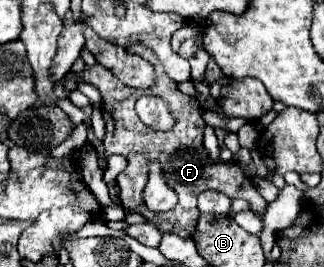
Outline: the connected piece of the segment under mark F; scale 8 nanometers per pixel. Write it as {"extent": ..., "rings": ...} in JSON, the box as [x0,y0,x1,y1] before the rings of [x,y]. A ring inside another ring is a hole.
{"extent":[84,44,266,238],"rings":[[[134,44],[128,48],[128,52],[134,52],[142,58],[146,58],[150,64],[156,66],[156,86],[148,88],[148,90],[138,90],[138,88],[128,88],[124,86],[110,70],[106,70],[104,66],[96,64],[96,66],[86,66],[84,70],[84,80],[92,86],[98,88],[100,96],[102,96],[102,118],[104,118],[104,124],[106,124],[106,134],[104,134],[104,152],[98,156],[98,164],[102,170],[108,168],[108,158],[114,156],[114,154],[120,154],[128,160],[128,166],[126,170],[122,170],[116,178],[118,186],[120,186],[120,202],[122,206],[140,216],[144,216],[148,222],[160,222],[160,220],[166,220],[172,224],[172,234],[180,236],[180,238],[190,238],[194,228],[196,228],[196,220],[198,220],[198,208],[196,208],[196,198],[200,192],[204,190],[220,190],[224,192],[226,196],[230,198],[244,198],[246,202],[250,202],[252,210],[262,216],[262,212],[266,210],[266,200],[256,192],[252,180],[242,172],[240,166],[232,164],[232,166],[226,166],[226,164],[214,164],[206,150],[204,150],[204,144],[202,144],[202,138],[204,138],[204,120],[202,120],[202,108],[200,104],[190,98],[190,96],[184,96],[178,88],[176,88],[176,82],[170,80],[160,64],[160,60],[154,56],[154,52],[144,46],[144,44]],[[142,94],[148,94],[148,96],[160,96],[166,100],[168,108],[172,110],[172,116],[176,120],[174,128],[168,130],[168,132],[158,132],[158,130],[152,130],[148,128],[136,114],[134,110],[134,104],[136,100],[142,96]],[[150,160],[158,160],[164,168],[164,176],[168,180],[168,184],[176,190],[178,194],[178,206],[172,210],[172,212],[164,212],[164,214],[156,214],[156,212],[150,212],[146,206],[142,206],[142,188],[146,186],[146,176],[148,176],[148,168],[146,164]]]}

